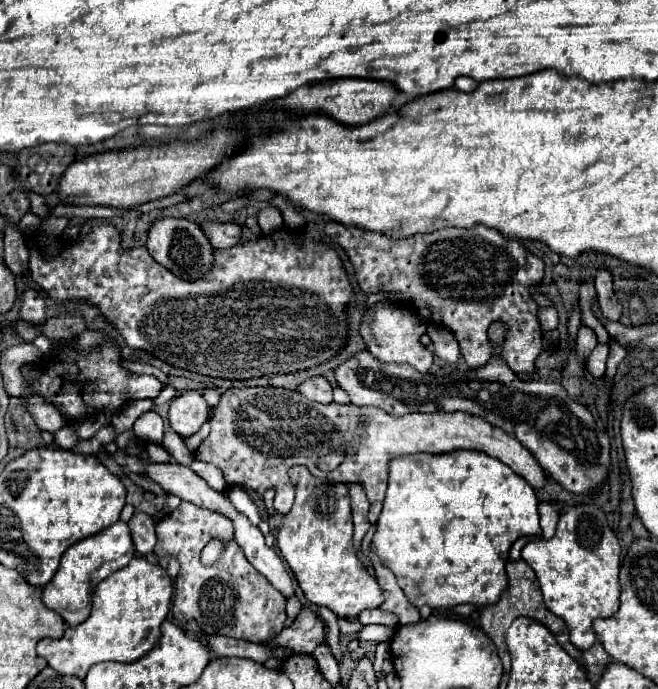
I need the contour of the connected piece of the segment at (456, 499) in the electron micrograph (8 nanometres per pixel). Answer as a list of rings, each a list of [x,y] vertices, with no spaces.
[[[456,450],[456,452],[448,452],[448,454],[410,454],[410,456],[398,456],[396,460],[390,462],[390,480],[388,480],[388,490],[386,490],[386,498],[384,498],[384,508],[382,514],[378,518],[378,530],[372,538],[372,544],[376,546],[378,556],[382,558],[384,566],[390,568],[400,584],[400,588],[404,590],[404,594],[408,596],[408,600],[414,606],[432,606],[432,608],[452,608],[458,604],[494,604],[500,600],[500,594],[506,590],[508,586],[508,578],[506,578],[506,562],[508,562],[508,552],[512,548],[512,544],[518,538],[524,536],[540,536],[540,522],[538,522],[538,498],[534,488],[516,472],[512,472],[512,468],[508,468],[506,464],[502,464],[500,460],[484,454],[484,452],[476,452],[476,450]]]

